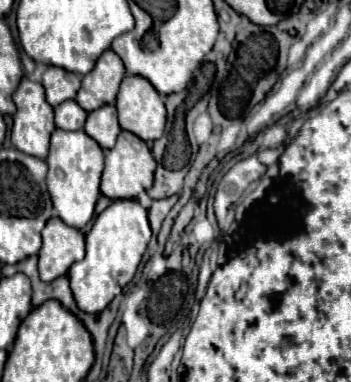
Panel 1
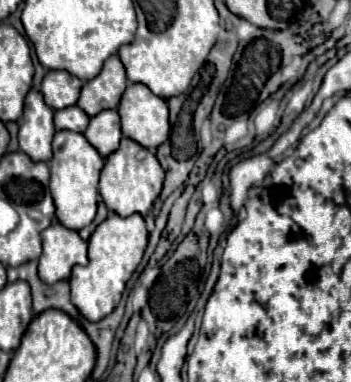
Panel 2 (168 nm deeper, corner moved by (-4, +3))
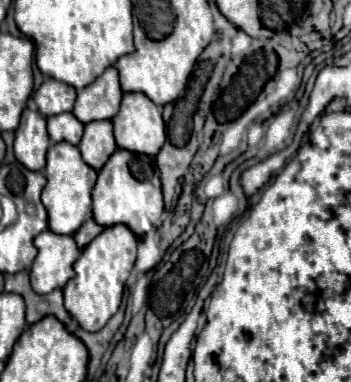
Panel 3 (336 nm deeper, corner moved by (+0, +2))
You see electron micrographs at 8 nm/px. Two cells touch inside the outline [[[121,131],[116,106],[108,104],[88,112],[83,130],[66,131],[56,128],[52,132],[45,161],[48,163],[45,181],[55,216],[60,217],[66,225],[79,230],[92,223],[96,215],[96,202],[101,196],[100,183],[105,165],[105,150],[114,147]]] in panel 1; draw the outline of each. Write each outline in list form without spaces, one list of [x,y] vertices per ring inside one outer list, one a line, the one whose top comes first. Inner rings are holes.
[[[108,104],[89,111],[83,130],[104,150],[112,149],[122,128],[118,122],[115,104]]]
[[[56,128],[51,135],[45,162],[48,163],[45,181],[55,216],[78,230],[92,223],[96,215],[96,202],[101,196],[100,183],[105,165],[105,150],[84,130],[66,131]]]

